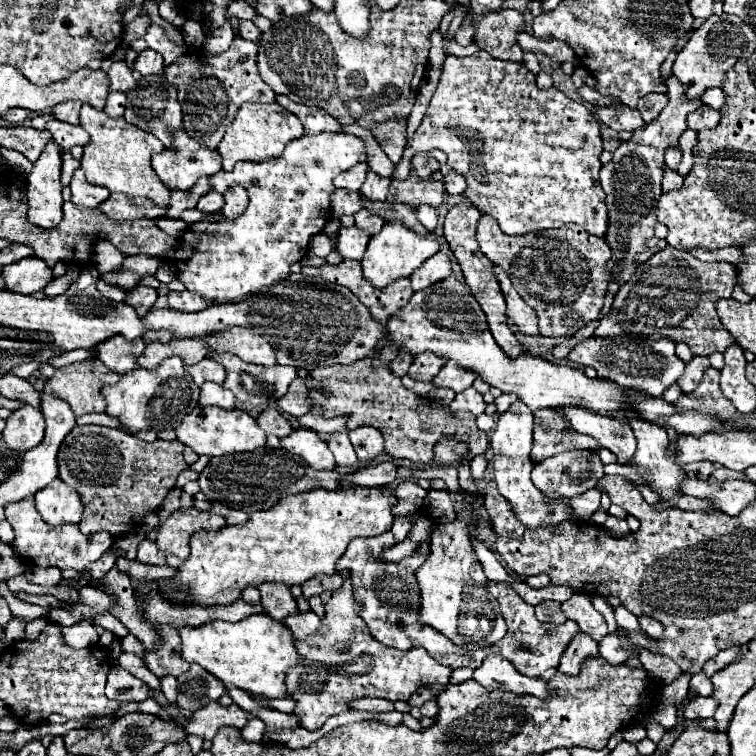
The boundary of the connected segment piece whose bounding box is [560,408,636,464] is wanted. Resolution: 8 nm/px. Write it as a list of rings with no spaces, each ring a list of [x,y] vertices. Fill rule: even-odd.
[[[560,408],[570,426],[580,434],[594,436],[604,448],[612,450],[618,456],[620,464],[632,460],[636,450],[634,432],[626,420],[586,412],[584,408]]]

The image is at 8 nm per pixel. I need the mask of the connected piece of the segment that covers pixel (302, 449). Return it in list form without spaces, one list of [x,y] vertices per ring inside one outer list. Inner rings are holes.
[[[298,428],[290,436],[282,438],[280,444],[290,454],[302,456],[316,470],[334,470],[336,468],[336,462],[334,462],[330,448],[314,430]]]

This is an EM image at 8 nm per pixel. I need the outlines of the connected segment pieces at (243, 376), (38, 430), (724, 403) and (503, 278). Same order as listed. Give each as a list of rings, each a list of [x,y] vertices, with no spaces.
[[[214,352],[212,358],[226,368],[224,388],[232,390],[234,396],[242,402],[258,404],[262,394],[282,398],[292,380],[296,380],[294,366],[254,366],[242,362],[230,352]]]
[[[22,406],[10,414],[2,432],[12,452],[24,454],[38,446],[44,438],[44,416],[34,406]]]
[[[712,366],[704,372],[700,386],[692,392],[682,396],[676,404],[686,404],[686,408],[698,408],[698,412],[710,412],[716,416],[730,416],[738,414],[730,400],[720,390],[720,372]]]
[[[496,266],[496,276],[498,276],[500,288],[504,292],[506,306],[508,306],[506,314],[512,320],[512,324],[526,336],[540,336],[536,312],[518,296],[518,292],[514,290],[514,286],[512,286],[510,278],[506,276],[506,272],[502,272],[502,268],[498,268],[498,266]]]

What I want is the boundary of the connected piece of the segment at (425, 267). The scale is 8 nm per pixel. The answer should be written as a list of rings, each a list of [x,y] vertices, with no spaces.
[[[438,252],[434,256],[430,256],[430,260],[426,260],[422,264],[422,268],[418,268],[418,272],[414,272],[414,276],[410,276],[410,284],[412,290],[418,292],[422,288],[428,288],[440,280],[444,280],[446,276],[450,276],[450,260]]]

